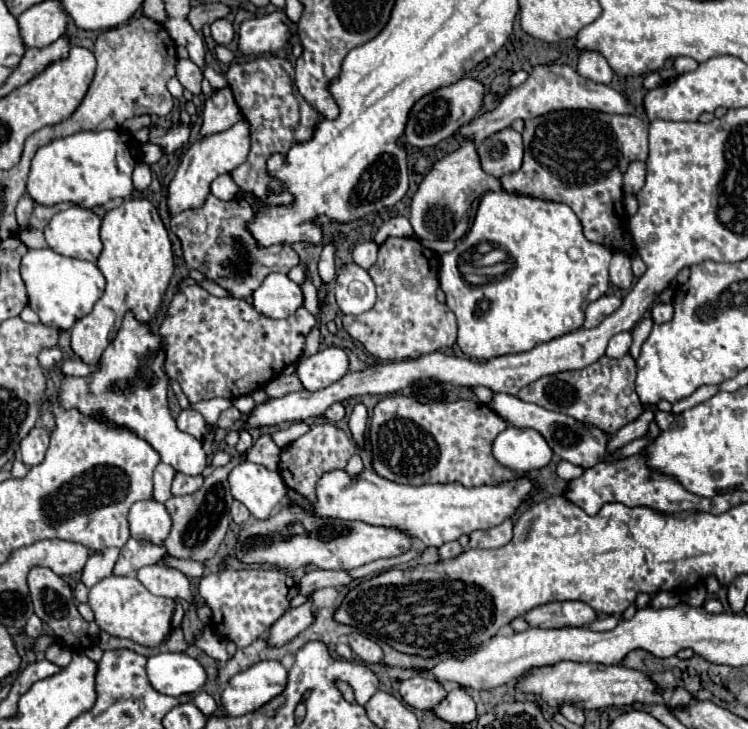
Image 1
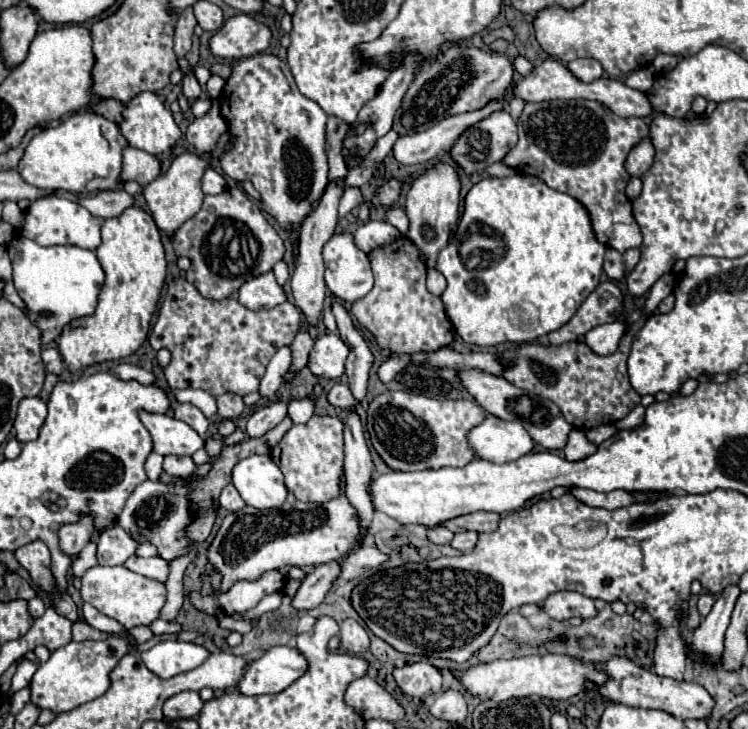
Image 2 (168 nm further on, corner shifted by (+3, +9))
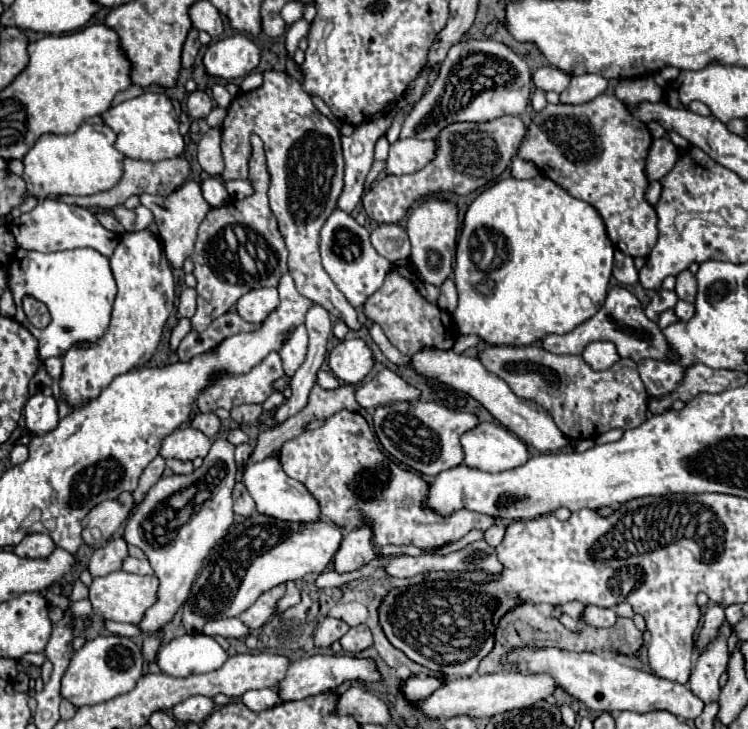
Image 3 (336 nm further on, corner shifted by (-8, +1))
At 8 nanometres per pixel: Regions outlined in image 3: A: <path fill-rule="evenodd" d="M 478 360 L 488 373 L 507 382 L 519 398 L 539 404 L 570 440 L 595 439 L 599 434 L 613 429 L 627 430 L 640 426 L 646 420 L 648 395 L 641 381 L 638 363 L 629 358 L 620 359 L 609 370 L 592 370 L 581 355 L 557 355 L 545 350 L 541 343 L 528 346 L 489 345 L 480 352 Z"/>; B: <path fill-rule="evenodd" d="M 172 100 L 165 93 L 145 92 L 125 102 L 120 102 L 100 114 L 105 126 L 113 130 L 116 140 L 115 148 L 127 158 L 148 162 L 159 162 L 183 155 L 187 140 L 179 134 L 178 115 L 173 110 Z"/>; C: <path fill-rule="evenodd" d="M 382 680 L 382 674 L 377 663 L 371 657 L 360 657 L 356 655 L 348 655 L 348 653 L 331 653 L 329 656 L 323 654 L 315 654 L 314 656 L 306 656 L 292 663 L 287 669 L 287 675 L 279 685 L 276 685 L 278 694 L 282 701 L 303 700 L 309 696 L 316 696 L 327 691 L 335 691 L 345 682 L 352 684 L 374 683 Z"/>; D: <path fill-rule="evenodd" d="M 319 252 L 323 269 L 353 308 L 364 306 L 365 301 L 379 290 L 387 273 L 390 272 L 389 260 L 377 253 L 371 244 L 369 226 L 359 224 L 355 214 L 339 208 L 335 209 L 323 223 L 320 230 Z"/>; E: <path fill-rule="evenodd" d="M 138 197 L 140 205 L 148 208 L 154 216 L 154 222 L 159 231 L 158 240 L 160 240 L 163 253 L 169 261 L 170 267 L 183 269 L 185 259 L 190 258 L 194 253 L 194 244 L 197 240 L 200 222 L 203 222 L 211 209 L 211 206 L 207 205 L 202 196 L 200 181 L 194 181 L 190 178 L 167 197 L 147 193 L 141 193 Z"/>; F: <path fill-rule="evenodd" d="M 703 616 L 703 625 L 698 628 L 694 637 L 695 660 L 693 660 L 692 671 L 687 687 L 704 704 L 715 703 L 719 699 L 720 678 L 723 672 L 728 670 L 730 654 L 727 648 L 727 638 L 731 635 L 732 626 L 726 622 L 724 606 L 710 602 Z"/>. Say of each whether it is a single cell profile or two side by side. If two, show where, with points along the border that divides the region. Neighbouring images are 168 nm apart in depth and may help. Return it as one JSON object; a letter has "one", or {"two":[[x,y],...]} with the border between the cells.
{"A":"one","B":"one","C":"one","D":"one","E":"one","F":{"two":[[726,622],[721,627],[720,634],[702,652],[696,654]]}}

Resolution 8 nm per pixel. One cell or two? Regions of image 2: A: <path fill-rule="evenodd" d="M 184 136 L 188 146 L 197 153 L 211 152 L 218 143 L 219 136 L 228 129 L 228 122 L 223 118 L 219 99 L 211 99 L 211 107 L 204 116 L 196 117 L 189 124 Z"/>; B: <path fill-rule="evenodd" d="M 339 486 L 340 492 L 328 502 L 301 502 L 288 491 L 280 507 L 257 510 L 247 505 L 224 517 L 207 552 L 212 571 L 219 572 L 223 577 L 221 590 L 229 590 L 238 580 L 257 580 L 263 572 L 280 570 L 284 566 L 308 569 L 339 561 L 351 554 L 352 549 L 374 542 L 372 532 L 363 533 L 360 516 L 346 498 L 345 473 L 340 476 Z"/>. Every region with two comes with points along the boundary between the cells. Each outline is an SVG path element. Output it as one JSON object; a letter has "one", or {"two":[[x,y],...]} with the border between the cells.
{"A":"one","B":"one"}

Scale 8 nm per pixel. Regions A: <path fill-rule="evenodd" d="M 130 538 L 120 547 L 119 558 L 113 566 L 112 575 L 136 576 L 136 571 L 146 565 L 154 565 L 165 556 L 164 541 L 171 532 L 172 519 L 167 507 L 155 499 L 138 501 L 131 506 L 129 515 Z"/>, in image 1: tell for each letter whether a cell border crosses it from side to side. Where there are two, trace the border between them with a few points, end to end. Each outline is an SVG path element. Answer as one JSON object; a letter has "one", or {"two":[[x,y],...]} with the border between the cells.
{"A":{"two":[[130,538],[147,541],[163,544]]}}

